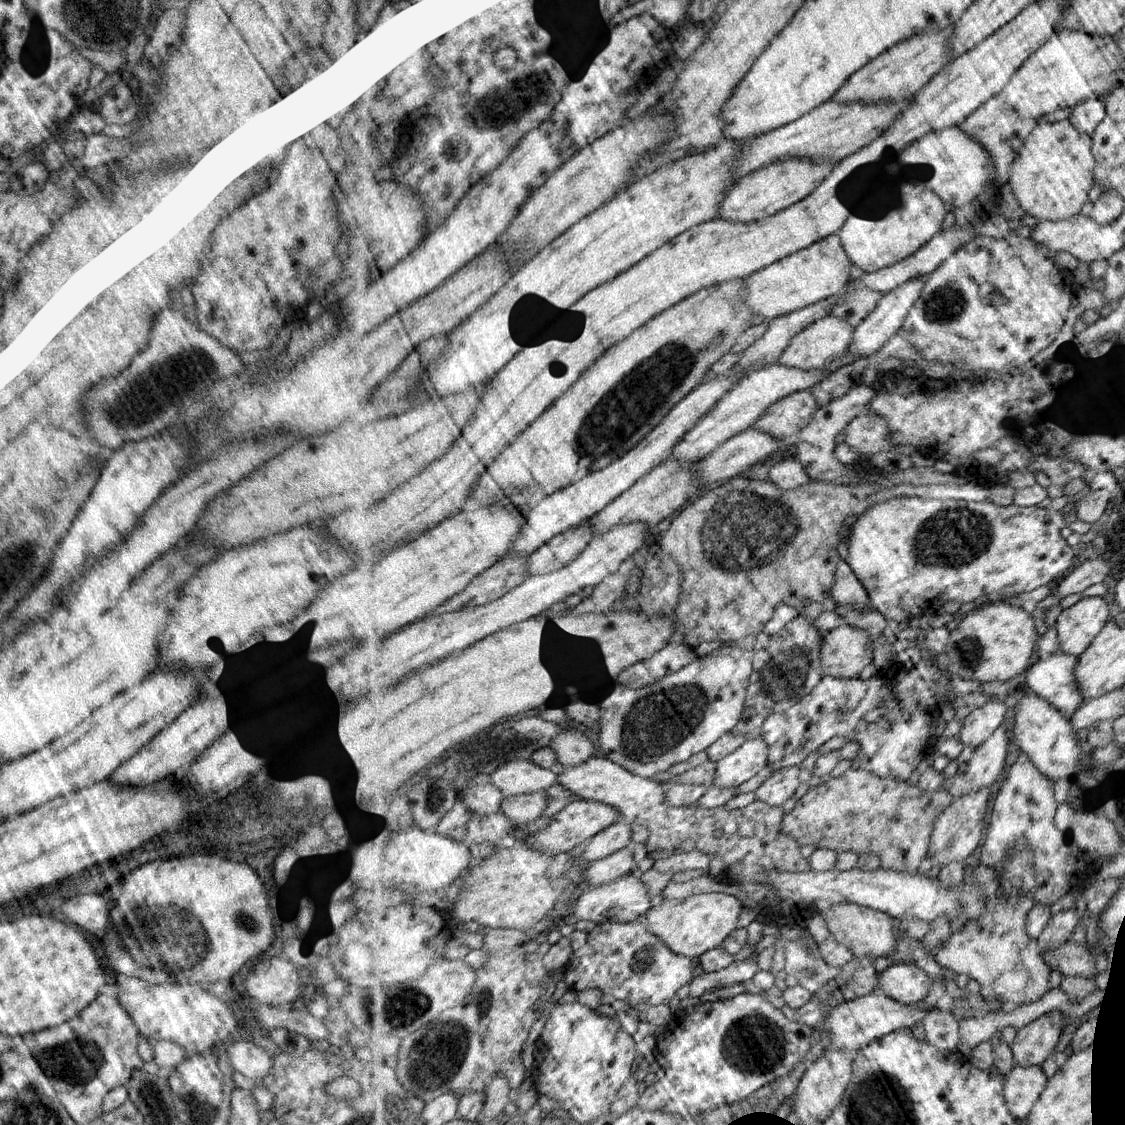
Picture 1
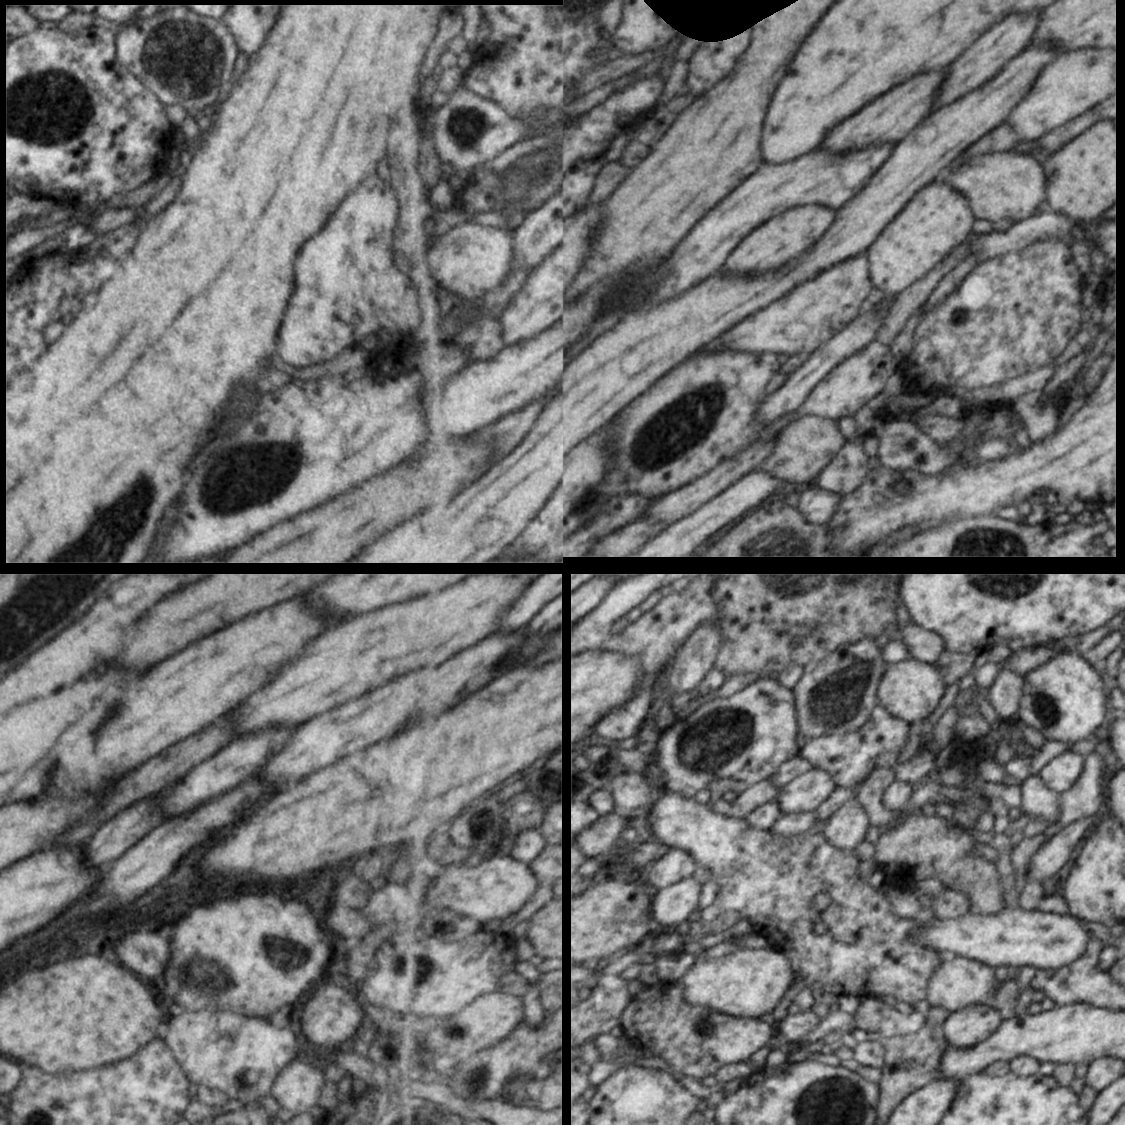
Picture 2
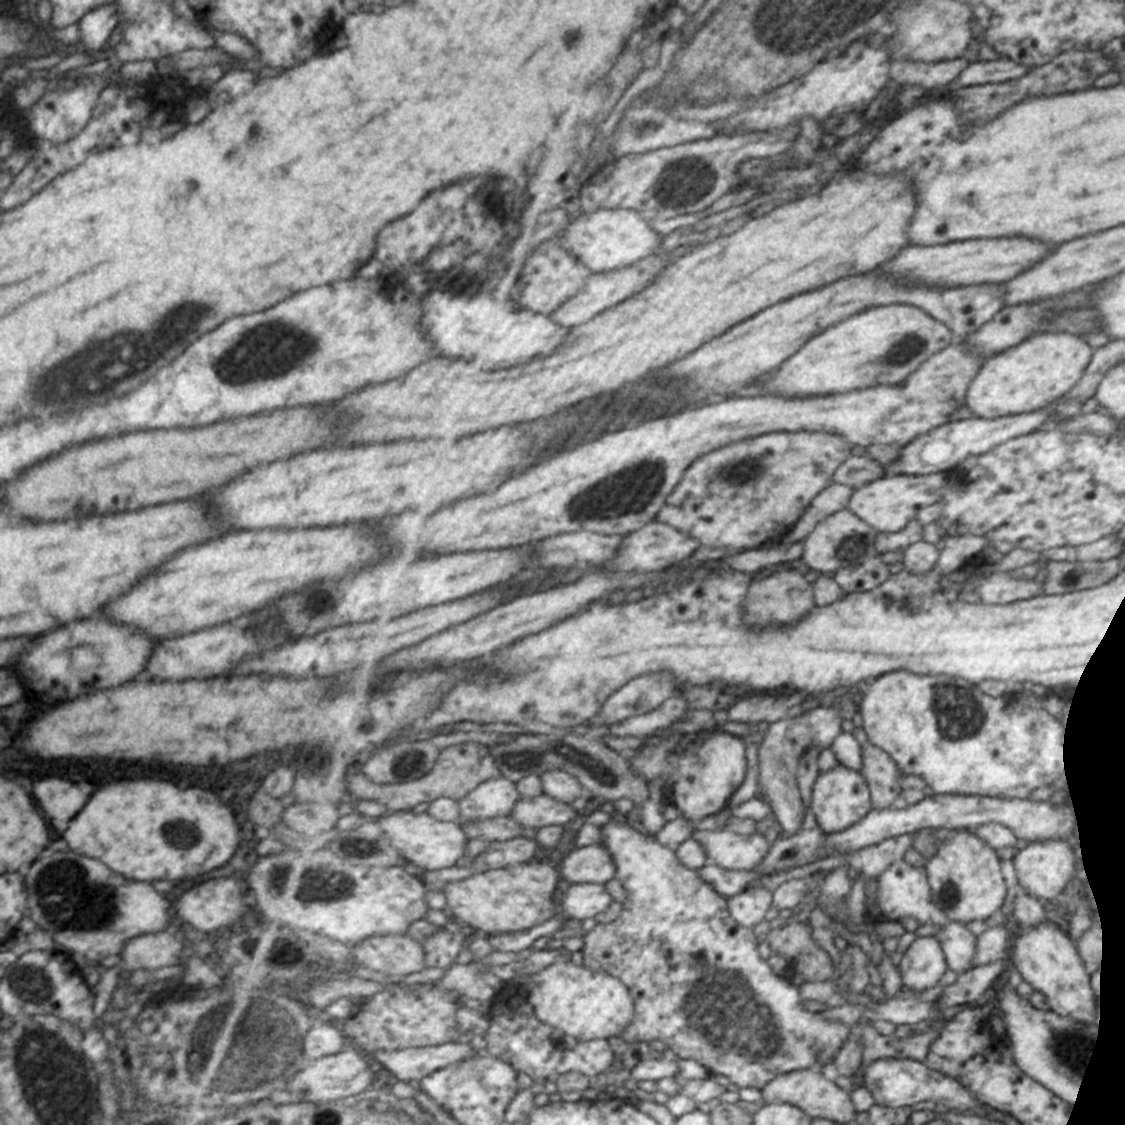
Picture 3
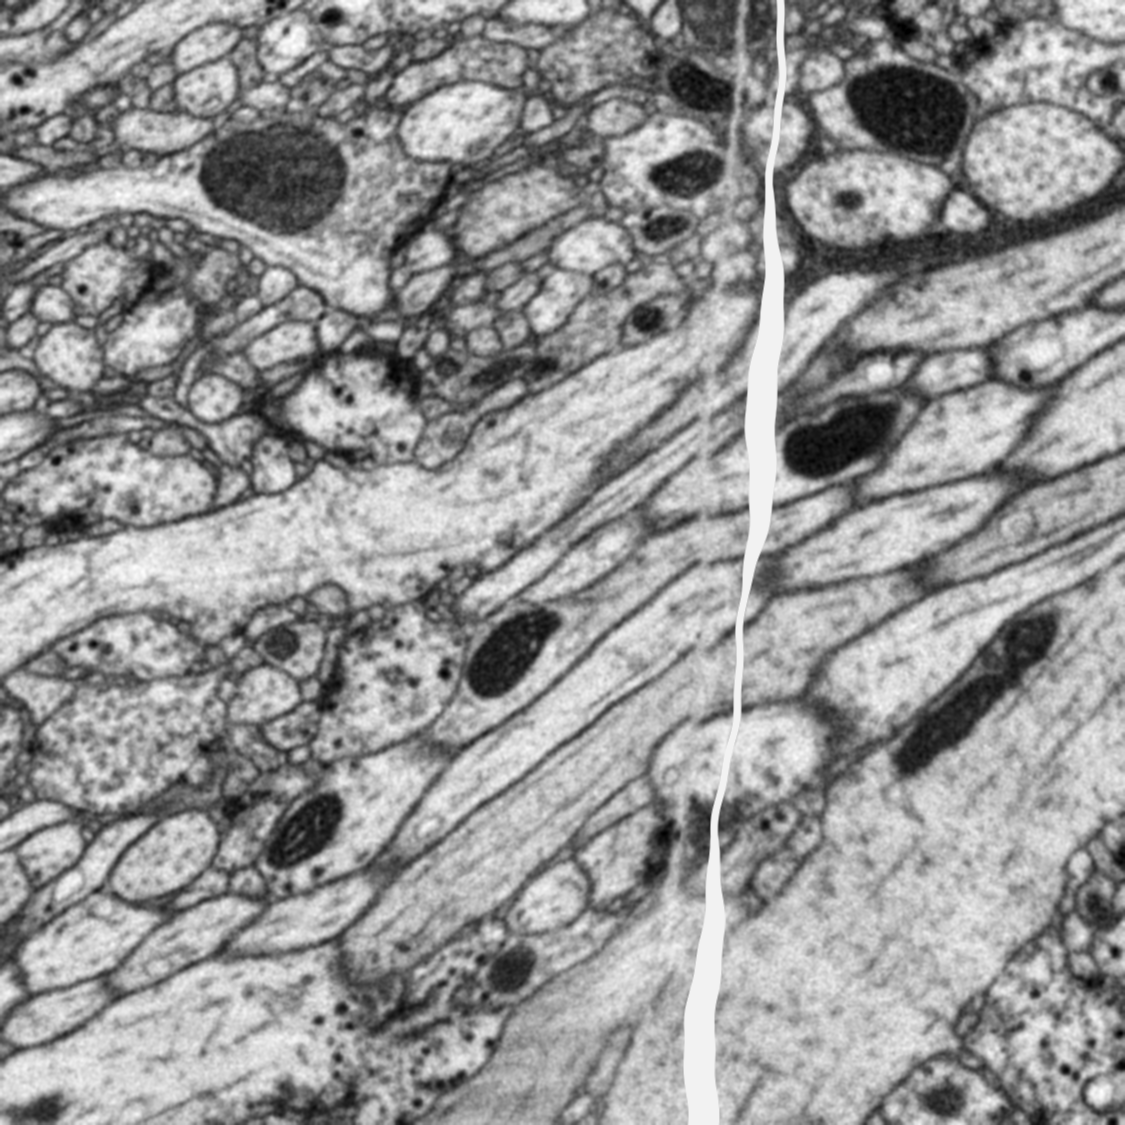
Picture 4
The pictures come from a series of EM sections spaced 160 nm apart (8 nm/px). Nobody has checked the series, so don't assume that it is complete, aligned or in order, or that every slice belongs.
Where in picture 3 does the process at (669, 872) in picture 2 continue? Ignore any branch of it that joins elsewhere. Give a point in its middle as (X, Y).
(594, 866)

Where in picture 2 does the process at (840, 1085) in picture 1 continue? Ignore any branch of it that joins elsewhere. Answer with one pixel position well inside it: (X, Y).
(923, 1112)

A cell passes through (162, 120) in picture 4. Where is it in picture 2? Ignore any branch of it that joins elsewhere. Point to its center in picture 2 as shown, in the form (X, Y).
(958, 983)

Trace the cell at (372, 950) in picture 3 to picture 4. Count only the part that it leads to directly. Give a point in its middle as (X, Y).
(612, 117)

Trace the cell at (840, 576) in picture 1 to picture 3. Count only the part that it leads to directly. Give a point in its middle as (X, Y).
(884, 780)

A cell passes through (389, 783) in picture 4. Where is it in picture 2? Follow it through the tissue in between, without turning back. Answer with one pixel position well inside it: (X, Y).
(777, 243)

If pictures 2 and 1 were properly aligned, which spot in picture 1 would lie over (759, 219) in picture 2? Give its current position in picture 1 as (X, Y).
(737, 184)

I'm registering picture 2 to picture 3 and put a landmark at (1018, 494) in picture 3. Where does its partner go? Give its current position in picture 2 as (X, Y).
(954, 342)

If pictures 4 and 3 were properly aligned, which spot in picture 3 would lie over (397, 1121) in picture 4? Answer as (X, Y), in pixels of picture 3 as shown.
(854, 61)

